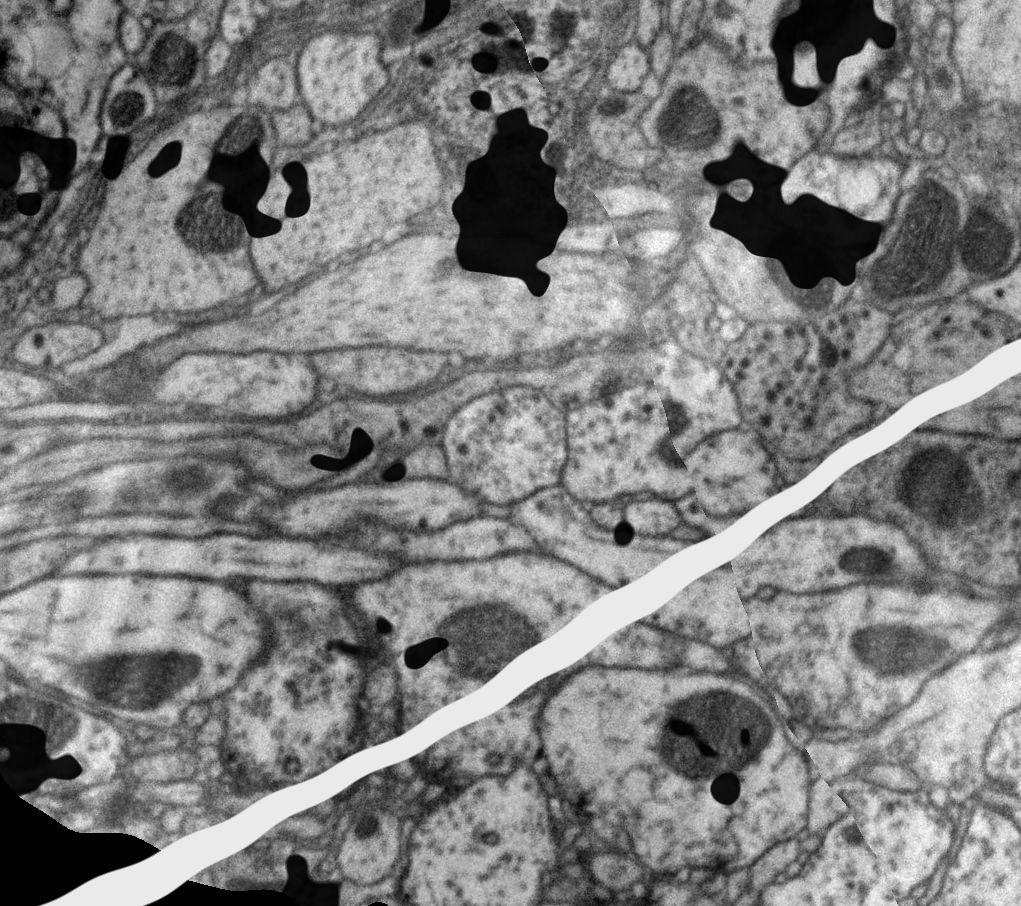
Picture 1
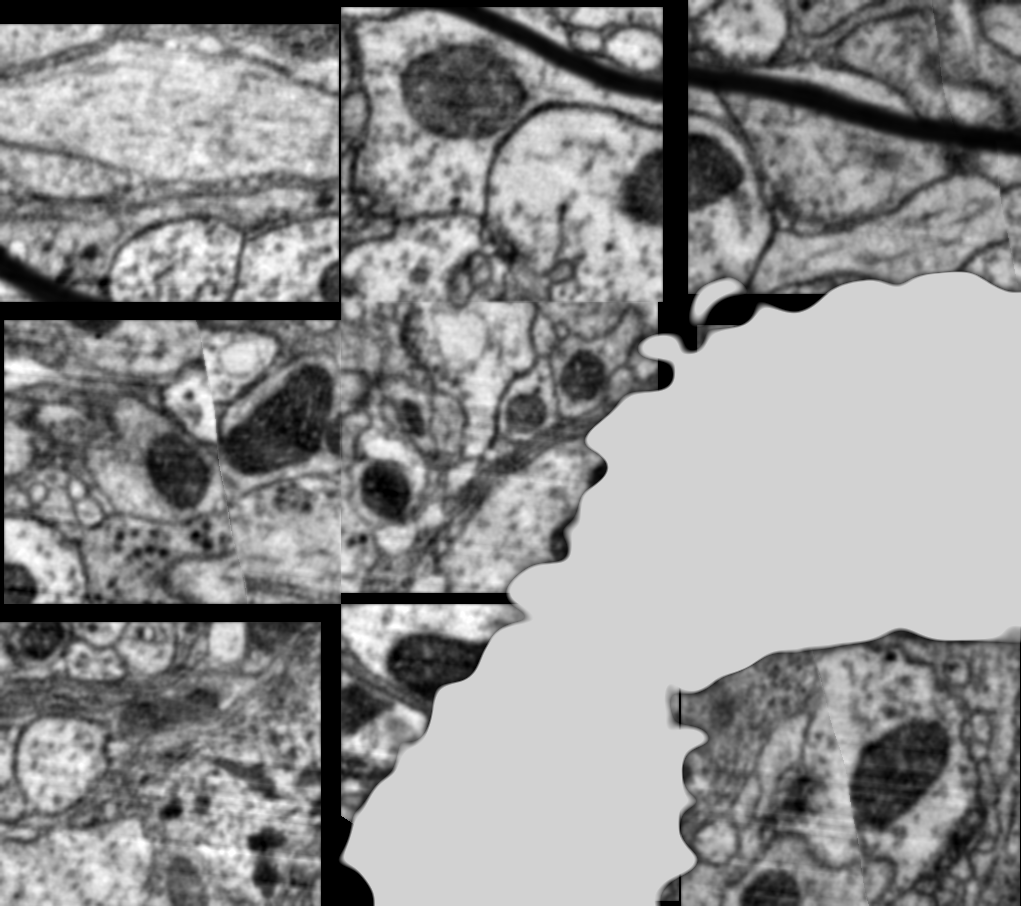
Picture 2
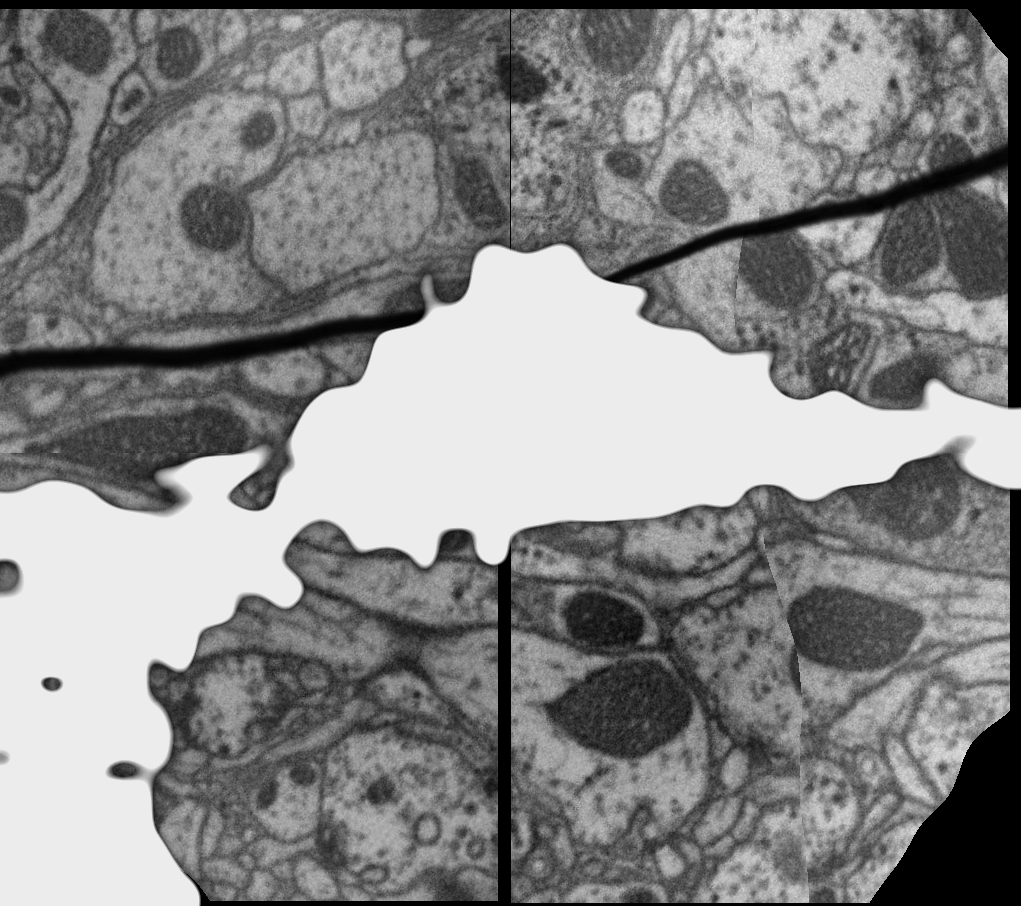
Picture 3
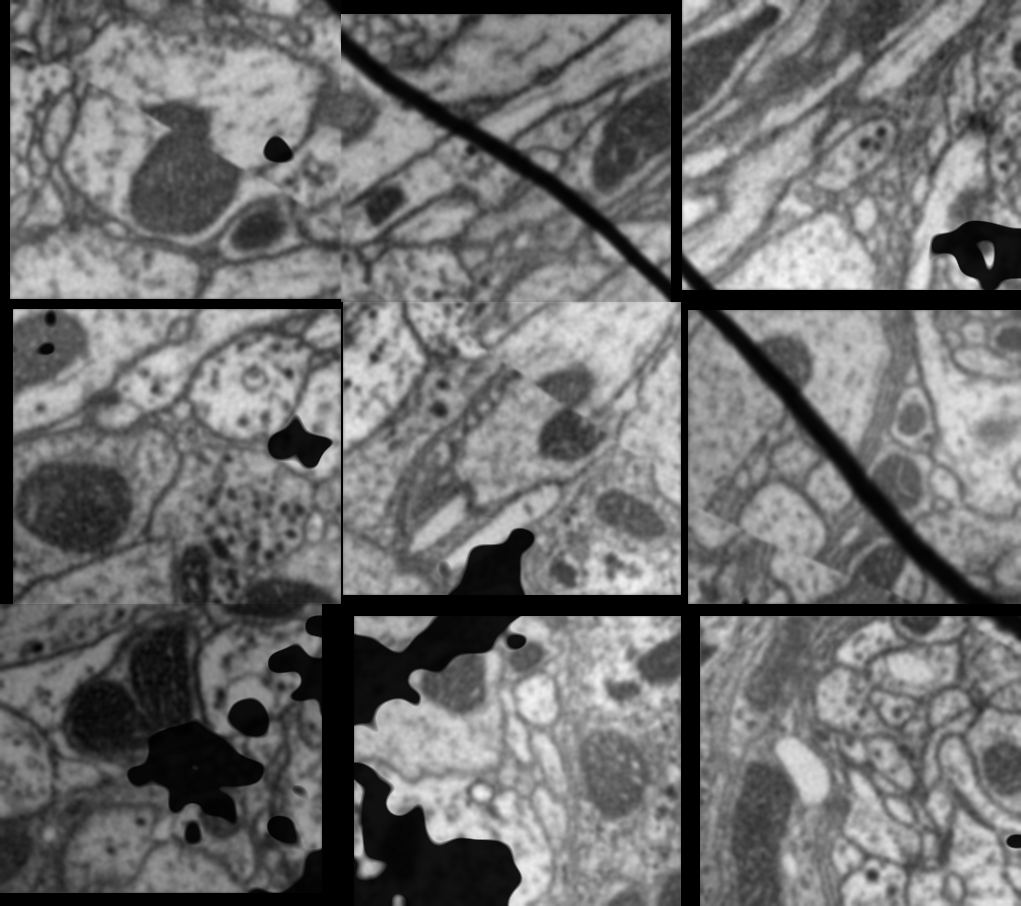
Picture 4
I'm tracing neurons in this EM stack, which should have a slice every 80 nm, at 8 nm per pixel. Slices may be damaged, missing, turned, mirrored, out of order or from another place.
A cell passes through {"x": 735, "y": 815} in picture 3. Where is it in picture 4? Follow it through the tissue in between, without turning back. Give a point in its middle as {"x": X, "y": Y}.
{"x": 62, "y": 116}

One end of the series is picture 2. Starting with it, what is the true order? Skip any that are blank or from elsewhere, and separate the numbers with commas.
2, 1, 4, 3

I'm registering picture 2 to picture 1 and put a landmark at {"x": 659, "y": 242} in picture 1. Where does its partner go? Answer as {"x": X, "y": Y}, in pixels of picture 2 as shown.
{"x": 41, "y": 413}

